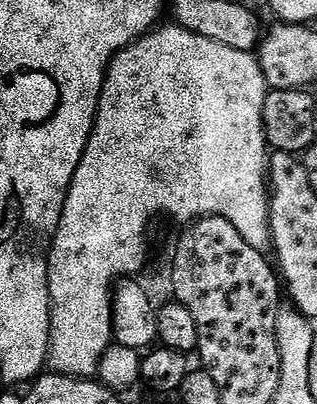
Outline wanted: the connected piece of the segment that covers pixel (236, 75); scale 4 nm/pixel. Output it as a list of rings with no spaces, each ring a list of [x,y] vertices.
[[[178,23],[164,24],[162,27],[156,27],[151,32],[146,33],[144,37],[139,38],[132,45],[127,45],[119,54],[111,60],[111,66],[107,69],[107,76],[103,79],[103,90],[99,96],[99,106],[95,112],[95,122],[91,128],[89,135],[89,143],[85,147],[85,155],[81,155],[81,163],[77,167],[77,171],[73,175],[73,183],[67,192],[65,199],[65,207],[63,214],[59,216],[59,226],[55,232],[55,238],[51,240],[51,249],[47,253],[47,274],[49,275],[49,295],[51,296],[51,338],[49,339],[49,365],[56,373],[61,373],[65,377],[81,377],[91,379],[99,372],[99,364],[105,355],[105,351],[112,348],[113,338],[111,332],[111,301],[112,290],[115,288],[120,279],[131,279],[139,273],[147,265],[147,232],[151,229],[151,224],[154,223],[155,217],[172,217],[175,221],[183,221],[182,223],[190,223],[199,220],[200,217],[224,217],[229,219],[229,223],[233,223],[233,227],[237,227],[237,232],[240,233],[241,239],[245,239],[245,243],[249,243],[249,247],[253,247],[259,253],[264,255],[272,252],[273,246],[271,243],[271,203],[269,200],[269,146],[267,136],[263,130],[263,108],[265,107],[265,99],[268,95],[267,80],[259,66],[259,59],[255,53],[246,53],[245,51],[233,51],[233,47],[225,47],[221,43],[217,43],[213,39],[205,39],[196,33],[190,33],[188,29],[184,29]]]

